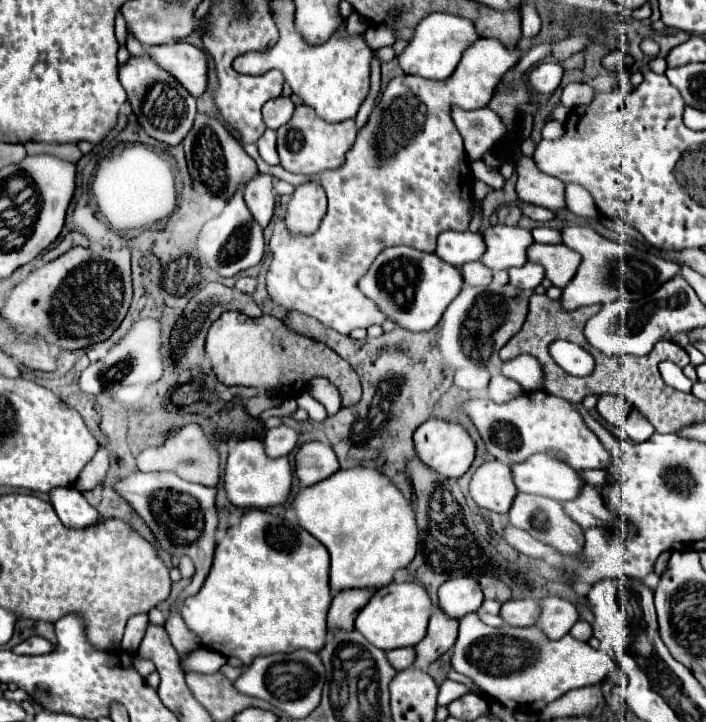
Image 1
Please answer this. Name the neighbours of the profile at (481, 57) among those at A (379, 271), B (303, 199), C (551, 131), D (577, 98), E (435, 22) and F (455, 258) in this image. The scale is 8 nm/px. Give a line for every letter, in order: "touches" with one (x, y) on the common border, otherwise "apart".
A: touches (371, 265)
B: touches (321, 219)
C: apart
D: apart
E: touches (451, 73)
F: touches (448, 230)

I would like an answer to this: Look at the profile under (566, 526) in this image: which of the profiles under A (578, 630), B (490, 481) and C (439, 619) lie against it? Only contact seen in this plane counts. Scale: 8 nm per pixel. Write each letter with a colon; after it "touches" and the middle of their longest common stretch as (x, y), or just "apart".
A: apart
B: touches (511, 504)
C: apart

